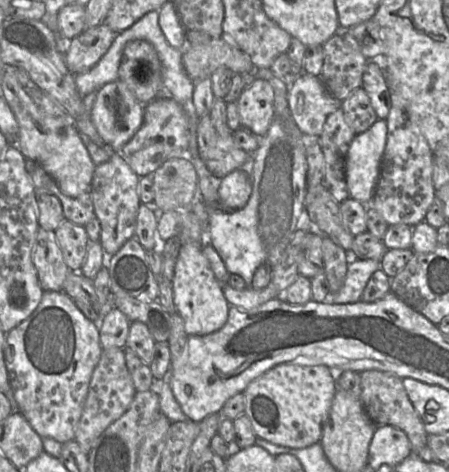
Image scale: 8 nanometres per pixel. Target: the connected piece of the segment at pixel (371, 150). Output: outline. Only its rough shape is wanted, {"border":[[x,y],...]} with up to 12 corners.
{"border":[[378,119],[352,140],[346,160],[350,197],[370,205],[387,142]]}

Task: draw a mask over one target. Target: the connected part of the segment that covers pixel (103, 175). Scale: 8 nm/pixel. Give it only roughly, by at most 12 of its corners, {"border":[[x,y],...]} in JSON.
{"border":[[120,151],[90,194],[106,257],[135,237],[140,177]]}

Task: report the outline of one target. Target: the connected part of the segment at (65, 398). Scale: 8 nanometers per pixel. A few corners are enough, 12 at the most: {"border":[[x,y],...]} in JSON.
{"border":[[44,291],[6,334],[18,411],[74,440],[99,323]]}

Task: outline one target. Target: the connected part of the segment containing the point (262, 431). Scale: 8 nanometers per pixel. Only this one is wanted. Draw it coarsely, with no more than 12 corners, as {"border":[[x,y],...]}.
{"border":[[284,363],[243,391],[257,438],[320,442],[337,390],[327,366]]}

